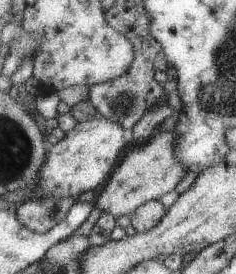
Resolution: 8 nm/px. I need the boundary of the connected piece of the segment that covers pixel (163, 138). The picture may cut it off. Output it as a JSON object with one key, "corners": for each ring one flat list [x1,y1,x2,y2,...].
{"corners":[[180,130,159,131,144,145,129,146,124,152,124,158,112,172,108,183,100,193,95,206,114,218,122,215,130,217,141,205,152,200,161,200,167,193,174,191,187,171,176,157,175,144,180,132]]}

